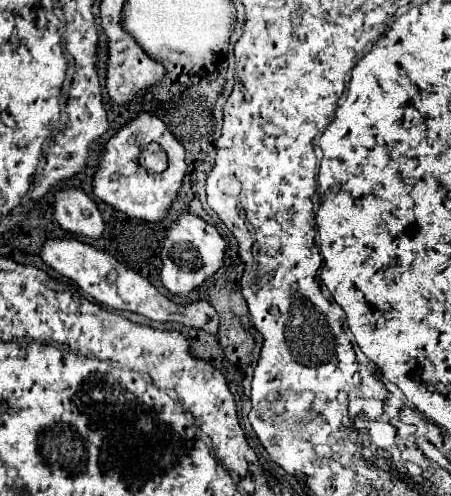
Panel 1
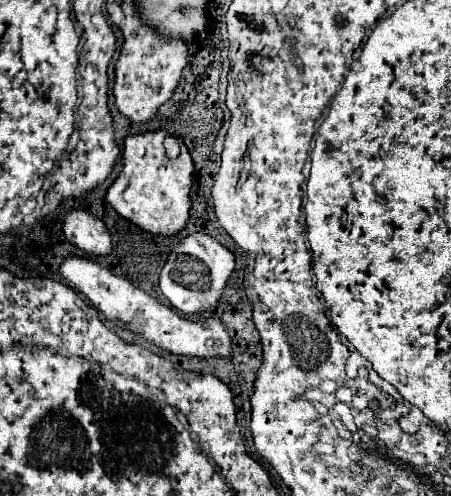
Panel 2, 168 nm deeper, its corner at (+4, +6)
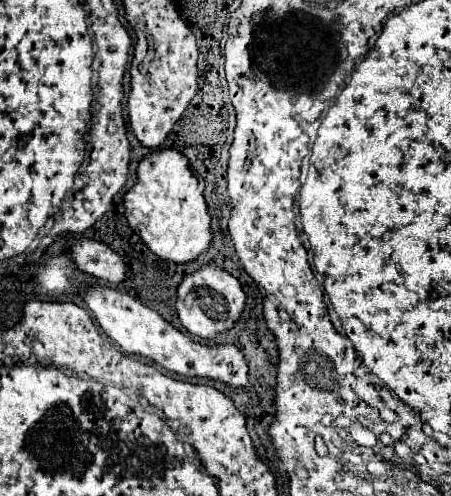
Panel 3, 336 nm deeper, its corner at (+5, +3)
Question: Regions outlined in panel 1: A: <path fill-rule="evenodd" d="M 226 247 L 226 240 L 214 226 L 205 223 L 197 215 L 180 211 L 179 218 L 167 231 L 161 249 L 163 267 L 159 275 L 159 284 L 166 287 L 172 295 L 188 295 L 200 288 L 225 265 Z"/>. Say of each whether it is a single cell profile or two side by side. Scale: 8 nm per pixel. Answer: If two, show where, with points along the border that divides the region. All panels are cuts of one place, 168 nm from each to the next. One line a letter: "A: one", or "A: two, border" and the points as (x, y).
A: one

